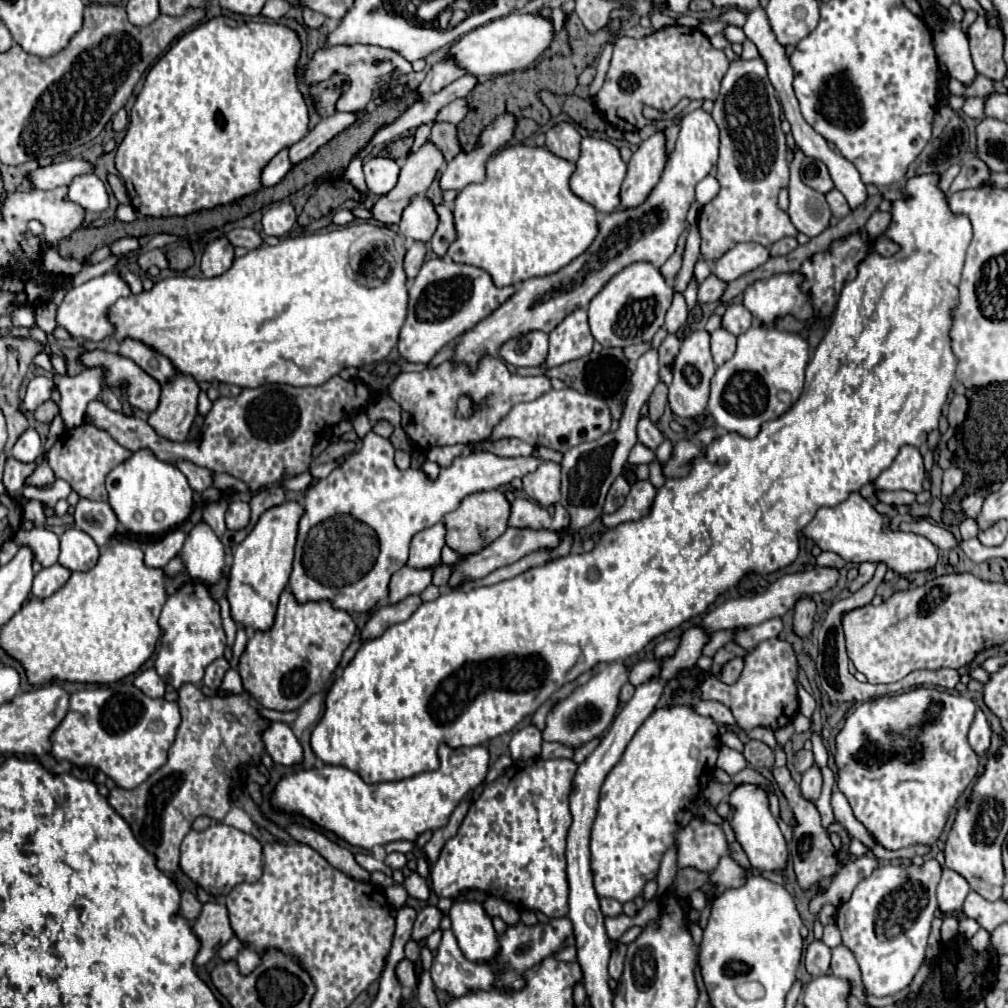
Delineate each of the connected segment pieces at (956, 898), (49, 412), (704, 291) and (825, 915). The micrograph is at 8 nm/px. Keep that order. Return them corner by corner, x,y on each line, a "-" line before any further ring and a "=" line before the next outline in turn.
945,867
941,881
937,885
937,901
939,901
941,913
945,915
959,913
969,889
971,889
969,883
957,871
=
45,401
35,409
35,419
41,423
51,423
57,413
59,413
59,405
55,401
=
709,275
701,285
699,285
699,291
697,291
697,301
703,305
703,303
713,303
713,301
719,301
719,297
723,295
727,283
725,281
717,281
717,277
=
831,904
824,905
817,917
822,925
826,926
835,922
837,908

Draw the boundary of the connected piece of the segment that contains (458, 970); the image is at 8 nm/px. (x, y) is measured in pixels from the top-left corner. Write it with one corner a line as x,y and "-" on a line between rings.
443,931
441,945
433,959
431,977
435,987
445,993
469,993
469,989
485,989
493,981
493,969
465,961
461,949
457,949
457,939
451,931

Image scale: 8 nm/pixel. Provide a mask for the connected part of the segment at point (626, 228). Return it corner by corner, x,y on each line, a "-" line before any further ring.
695,109
683,117
677,143
667,159
661,181
655,185
649,197
637,207
603,215
599,223
599,235
595,237
593,245
567,267
545,277
523,281
497,311
493,311
487,319
477,323
459,339
453,361
465,361
471,367
477,367
477,361
483,355
497,355
499,347
509,341
509,337
517,337
535,329
545,333
553,331
575,309
587,309
589,301
609,283
609,279
631,263
647,261
655,267
661,267
675,251
687,211
695,201
695,185
717,163
717,151
719,133
713,117
703,109

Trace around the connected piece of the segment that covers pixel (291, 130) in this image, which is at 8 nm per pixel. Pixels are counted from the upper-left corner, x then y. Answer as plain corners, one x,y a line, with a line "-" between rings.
213,17
207,23
201,23
199,27
191,29
189,33
185,33
183,37
179,37
169,51
151,67
151,71
147,73
145,81
143,81
143,89
137,95
137,101
131,109
129,115
129,127
127,133
123,137
123,141
117,147
117,171
121,175
121,179
127,185
127,193
129,199
135,207
135,211
149,215
149,217
173,217
173,215
189,215
193,211
201,211
201,209
213,209
217,205
225,205
231,203
243,195
255,193
261,183
259,183
259,175
261,169
281,151
281,149
289,149
291,145
295,145
299,139
303,139
309,131
309,109
307,103
299,91
299,83
297,83
297,61
299,61
299,53
301,53
301,41
297,37
297,33
293,29
289,29
287,25
281,23
261,23
261,21
235,21
229,17

